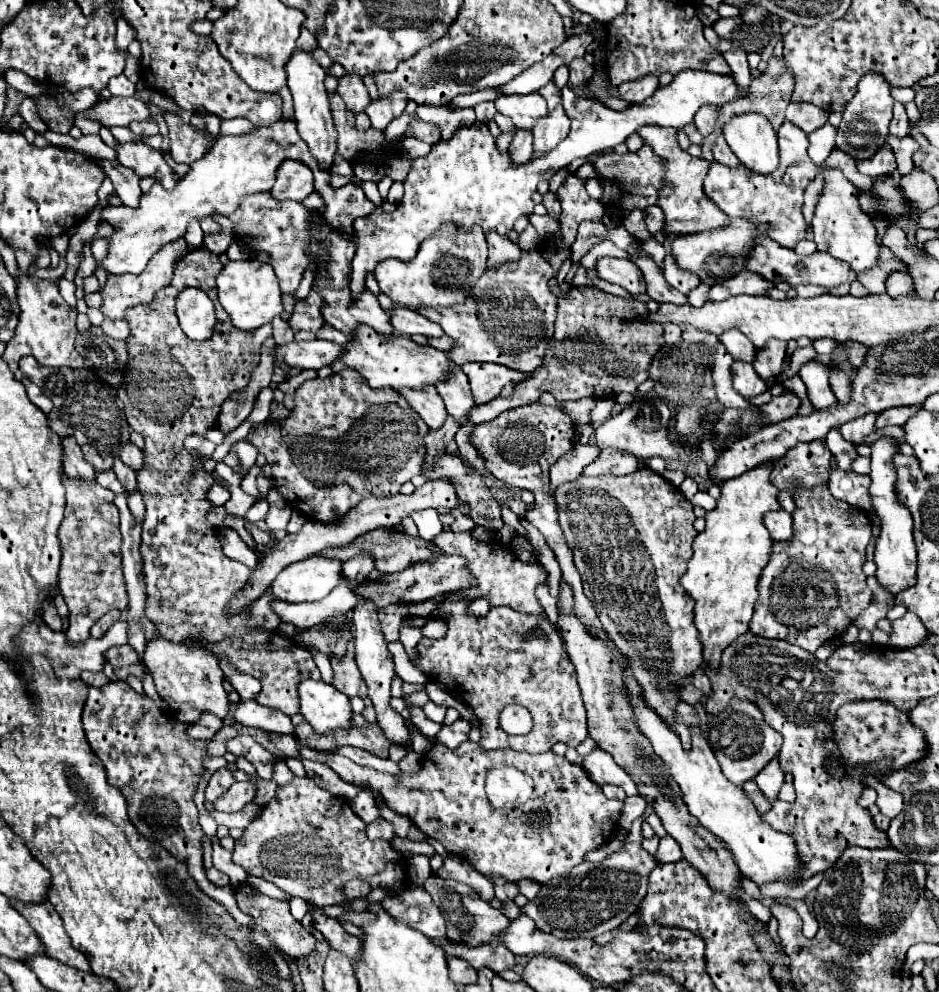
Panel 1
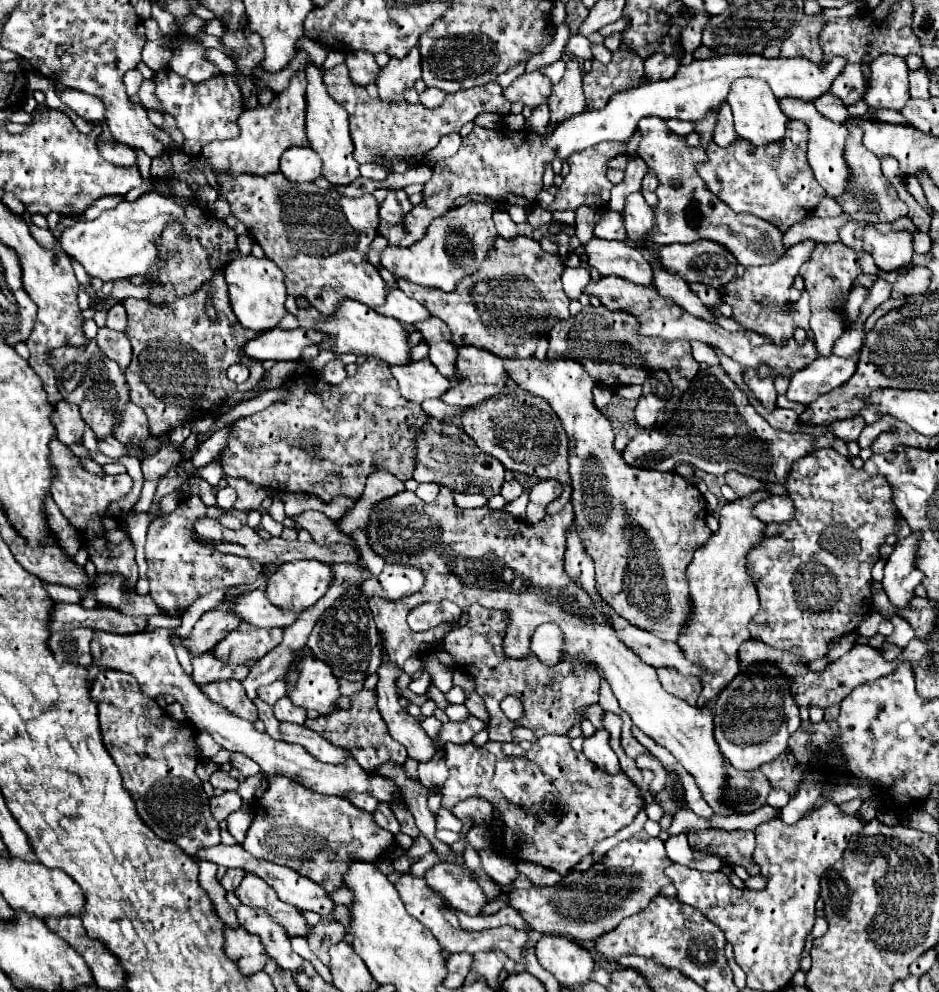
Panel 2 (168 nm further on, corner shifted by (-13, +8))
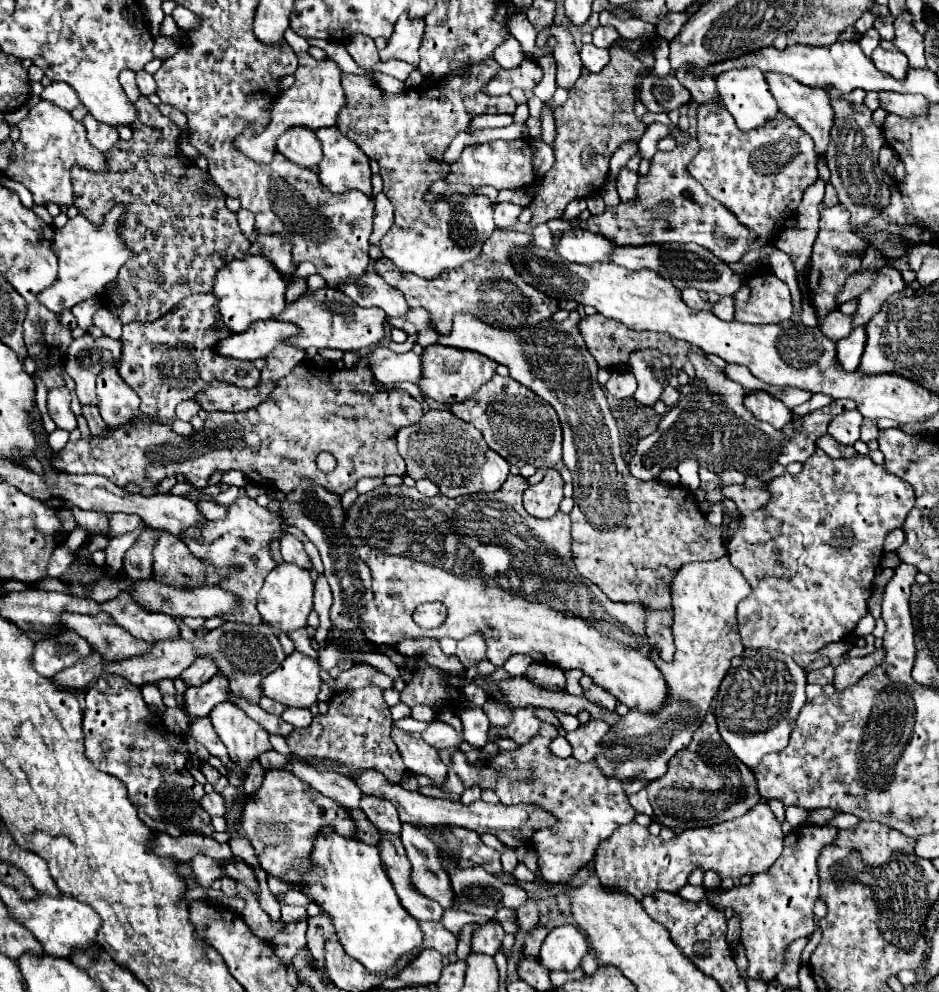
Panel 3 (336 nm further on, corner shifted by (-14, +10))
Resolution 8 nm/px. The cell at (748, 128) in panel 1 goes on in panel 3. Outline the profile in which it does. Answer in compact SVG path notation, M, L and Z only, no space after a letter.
M742 68L742 70L728 70L722 72L716 78L716 84L720 88L720 98L722 104L726 106L726 110L734 116L736 126L744 132L748 130L756 130L760 126L764 126L768 120L774 120L778 114L778 106L776 100L768 88L768 82L764 78L764 74L758 68Z

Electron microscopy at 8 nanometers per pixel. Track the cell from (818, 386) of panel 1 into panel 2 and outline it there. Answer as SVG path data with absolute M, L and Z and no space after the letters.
M817 242L811 252L811 258L801 266L799 274L803 276L805 288L811 296L811 330L821 356L831 354L835 340L845 330L843 318L839 318L839 314L835 314L831 306L835 306L835 302L843 302L843 294L851 290L851 282L859 274L873 274L873 272L879 272L879 268L875 266L869 252L853 250L851 246L843 246L843 244L825 244L825 242Z

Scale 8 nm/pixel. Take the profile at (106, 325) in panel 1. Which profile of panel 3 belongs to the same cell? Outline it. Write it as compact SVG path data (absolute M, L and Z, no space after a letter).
M100 308L96 314L94 314L94 326L98 326L106 336L110 338L120 338L122 334L122 322L118 320L116 314L112 314L110 310L106 308Z

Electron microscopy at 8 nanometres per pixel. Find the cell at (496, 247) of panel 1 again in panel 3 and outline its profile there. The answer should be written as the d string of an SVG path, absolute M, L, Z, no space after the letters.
M500 202L494 206L494 222L498 228L502 230L508 230L516 224L518 220L518 214L520 214L520 206L512 204L512 202Z

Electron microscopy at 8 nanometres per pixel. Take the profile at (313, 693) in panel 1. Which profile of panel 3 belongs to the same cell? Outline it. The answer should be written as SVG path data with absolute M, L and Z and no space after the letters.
M292 652L276 672L264 678L262 694L286 706L310 708L318 702L320 686L320 664L302 652Z

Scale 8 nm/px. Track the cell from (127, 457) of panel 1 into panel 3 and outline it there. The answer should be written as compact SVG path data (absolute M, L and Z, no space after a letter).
M108 368L108 372L100 376L96 392L100 396L100 414L110 428L120 428L140 414L138 394L120 380L116 368Z

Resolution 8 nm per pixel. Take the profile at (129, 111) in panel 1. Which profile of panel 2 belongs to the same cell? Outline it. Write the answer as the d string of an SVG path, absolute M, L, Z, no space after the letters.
M65 88L65 90L57 92L57 96L61 98L61 102L67 108L71 108L81 118L85 118L89 122L103 120L105 104L99 98L93 98L91 94L83 94L81 90L75 90L75 88Z

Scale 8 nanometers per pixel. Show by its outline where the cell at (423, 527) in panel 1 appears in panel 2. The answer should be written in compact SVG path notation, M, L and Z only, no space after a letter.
M419 484L419 488L415 490L415 494L417 494L425 504L431 504L431 502L437 498L437 494L439 494L439 486L435 486L435 484Z

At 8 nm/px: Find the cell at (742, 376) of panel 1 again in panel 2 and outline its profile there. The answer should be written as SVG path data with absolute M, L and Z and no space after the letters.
M761 366L755 372L747 372L745 374L745 384L753 392L753 396L763 406L767 406L767 410L773 410L775 408L775 402L777 402L777 392L773 388L773 378L771 376L765 376L765 374L767 374L767 366Z

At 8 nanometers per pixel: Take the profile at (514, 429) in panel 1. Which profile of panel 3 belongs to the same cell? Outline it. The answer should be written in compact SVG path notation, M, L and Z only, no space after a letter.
M496 374L476 396L472 396L472 400L454 404L450 412L478 428L486 444L510 464L530 464L540 470L558 468L562 462L562 428L554 408L510 376L502 378Z

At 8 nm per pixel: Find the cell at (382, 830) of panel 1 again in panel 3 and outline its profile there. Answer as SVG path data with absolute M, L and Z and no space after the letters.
M362 796L360 808L374 822L374 826L378 830L400 834L402 822L398 818L396 808L388 800L380 800L380 798L374 798L374 796Z

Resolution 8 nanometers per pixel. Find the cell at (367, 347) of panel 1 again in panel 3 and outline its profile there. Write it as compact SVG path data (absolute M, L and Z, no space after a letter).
M320 288L318 292L304 292L292 306L286 306L284 314L278 320L292 322L300 328L300 334L292 336L292 346L296 348L336 348L336 350L368 350L374 344L380 344L386 336L386 314L380 308L362 308L354 302L344 302L346 298L340 290Z

